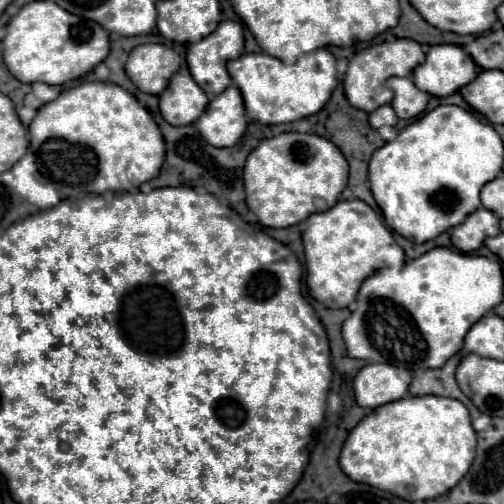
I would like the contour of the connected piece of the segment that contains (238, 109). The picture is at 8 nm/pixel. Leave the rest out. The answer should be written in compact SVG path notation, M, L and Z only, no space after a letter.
M229 86L215 96L199 116L197 128L211 146L235 146L247 130L247 116L243 112L243 96L239 96L239 88Z

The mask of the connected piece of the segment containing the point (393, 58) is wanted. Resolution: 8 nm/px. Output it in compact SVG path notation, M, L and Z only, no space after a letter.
M403 38L393 40L393 42L375 44L367 50L357 52L351 58L345 78L343 78L343 88L345 88L345 96L347 96L349 104L363 112L373 112L375 108L389 104L393 100L393 92L387 86L387 80L391 76L411 76L415 66L423 64L423 60L425 60L425 54L423 54L421 46L415 40L403 40Z

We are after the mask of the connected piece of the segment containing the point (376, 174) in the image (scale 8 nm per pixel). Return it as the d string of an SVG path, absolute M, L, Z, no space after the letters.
M437 106L423 114L399 136L381 146L369 162L369 184L375 202L379 204L383 218L391 230L411 242L427 242L443 234L445 230L463 224L463 220L481 206L481 188L495 180L503 168L503 140L493 126L481 122L475 114L459 106Z

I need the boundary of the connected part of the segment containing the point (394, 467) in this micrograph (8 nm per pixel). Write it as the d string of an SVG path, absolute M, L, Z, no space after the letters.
M407 396L403 400L383 404L371 414L367 414L349 432L339 456L339 464L343 472L355 482L375 486L409 502L431 500L441 494L447 494L467 474L475 460L475 444L477 434L471 426L471 416L463 402L441 396Z

